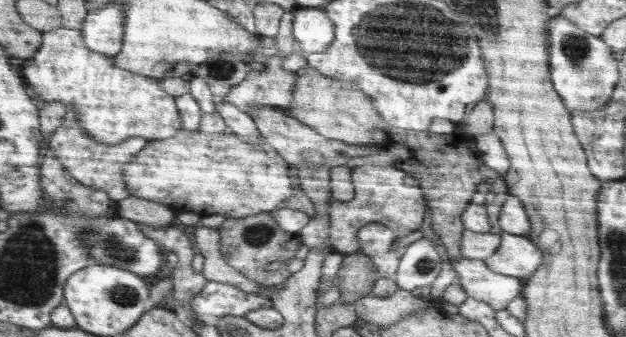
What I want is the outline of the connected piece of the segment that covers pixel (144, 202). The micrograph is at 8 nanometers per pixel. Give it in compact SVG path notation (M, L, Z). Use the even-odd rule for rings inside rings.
M129 195L117 203L118 214L121 218L134 220L139 224L145 223L153 228L163 228L176 223L173 211L168 206L153 200Z

